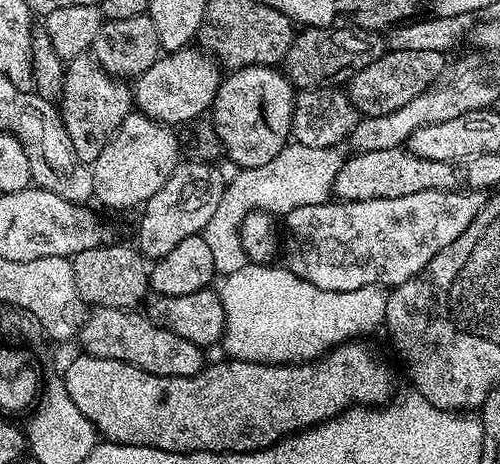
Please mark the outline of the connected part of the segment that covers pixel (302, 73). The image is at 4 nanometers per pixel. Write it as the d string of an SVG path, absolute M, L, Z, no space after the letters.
M335 23L306 27L295 36L286 58L280 63L295 90L342 87L368 63L380 59L388 45L381 32L361 29L359 25Z

